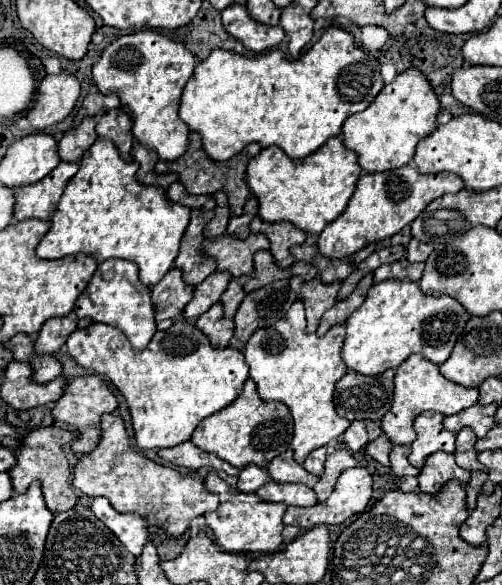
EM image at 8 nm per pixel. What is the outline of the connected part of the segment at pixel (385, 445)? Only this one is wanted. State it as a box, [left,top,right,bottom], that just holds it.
[367,434,393,466]

